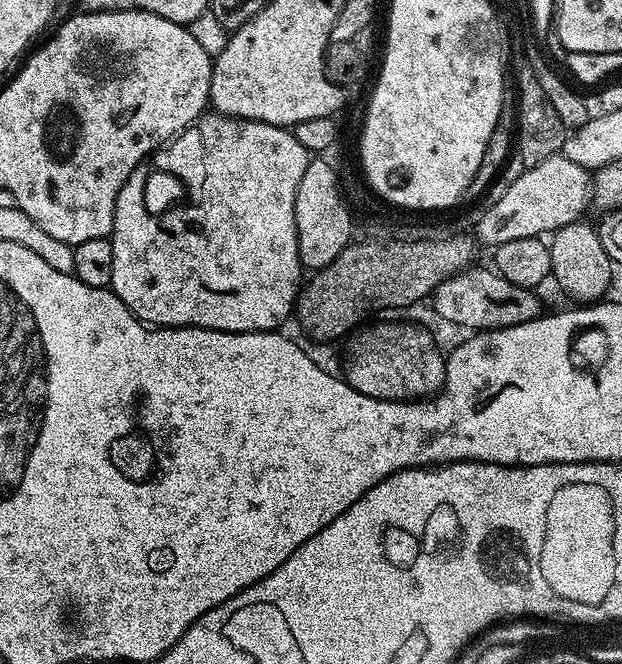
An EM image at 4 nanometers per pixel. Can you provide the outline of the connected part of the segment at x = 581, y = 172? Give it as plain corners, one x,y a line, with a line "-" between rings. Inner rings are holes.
562,154
546,158
533,168
524,168
521,173
513,178
512,185
505,187
503,196
488,204
484,217
477,222
474,236
481,245
499,246
514,242
514,238
547,237
562,226
577,223
588,204
590,208
593,203
593,173

